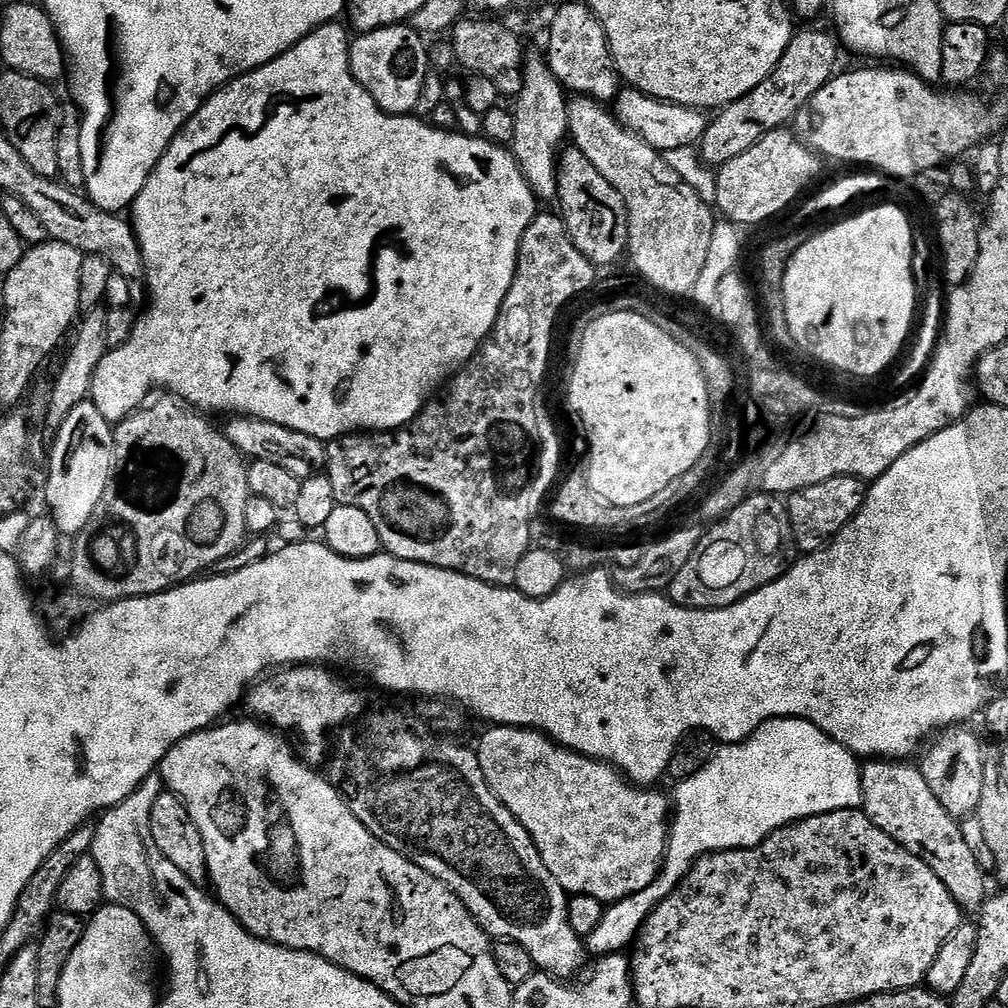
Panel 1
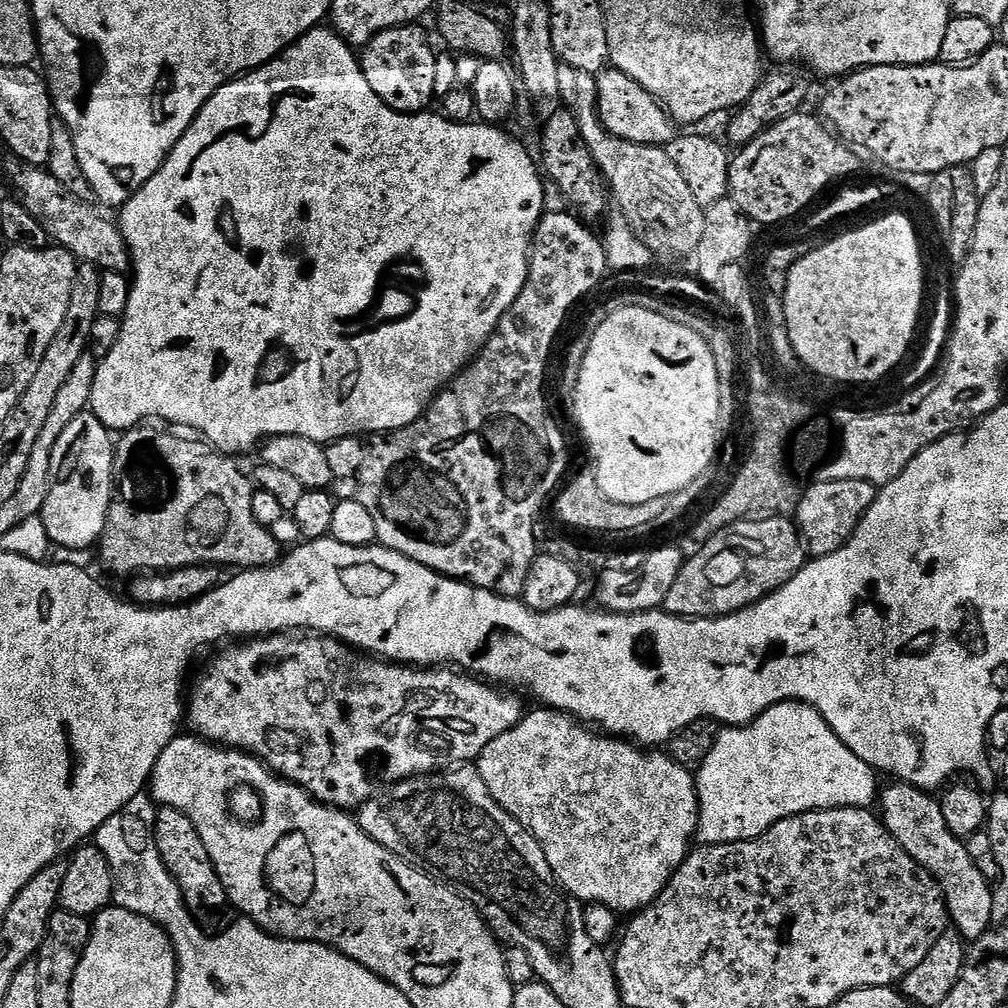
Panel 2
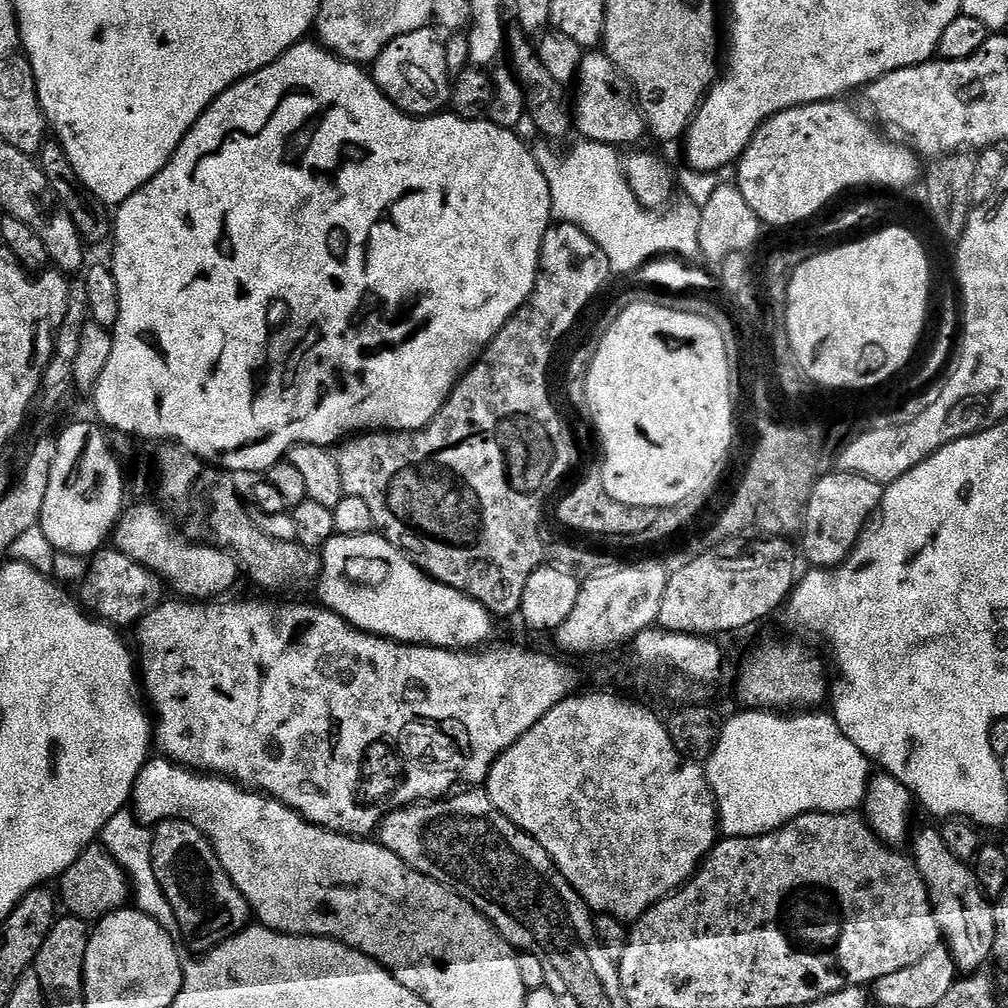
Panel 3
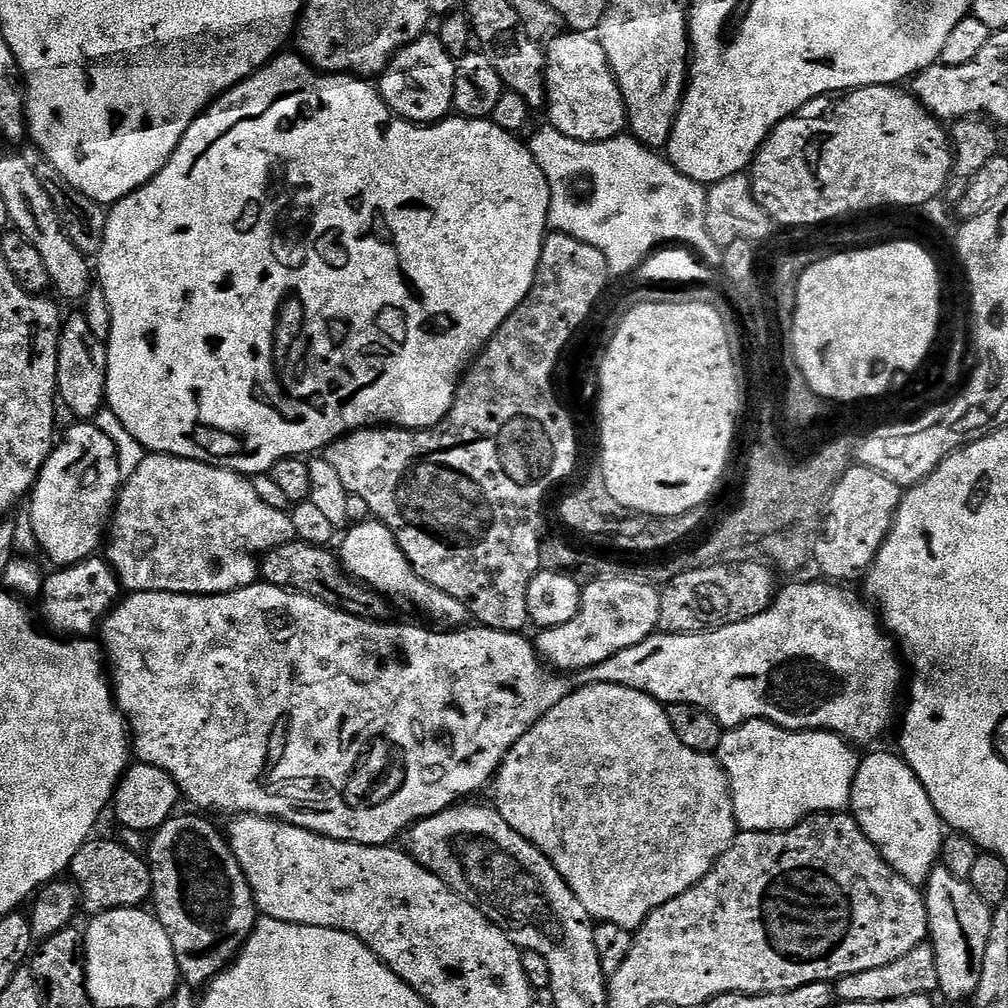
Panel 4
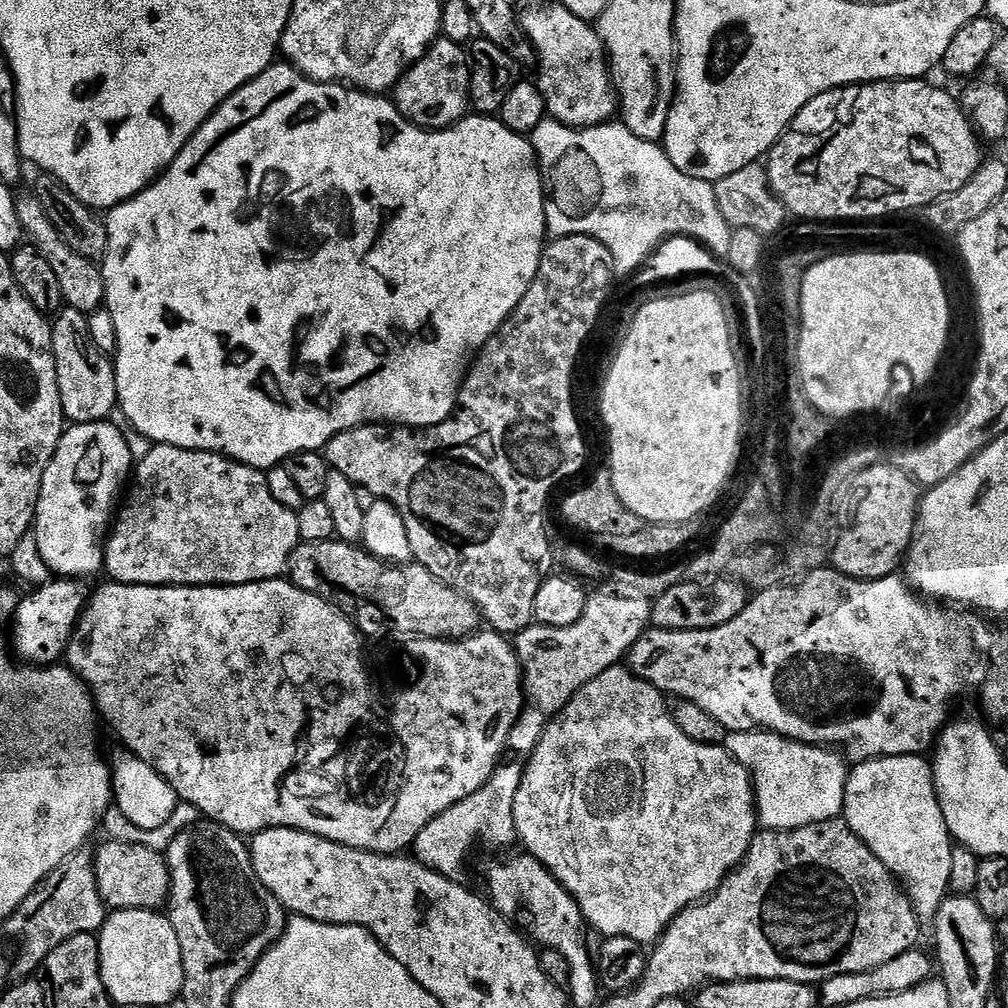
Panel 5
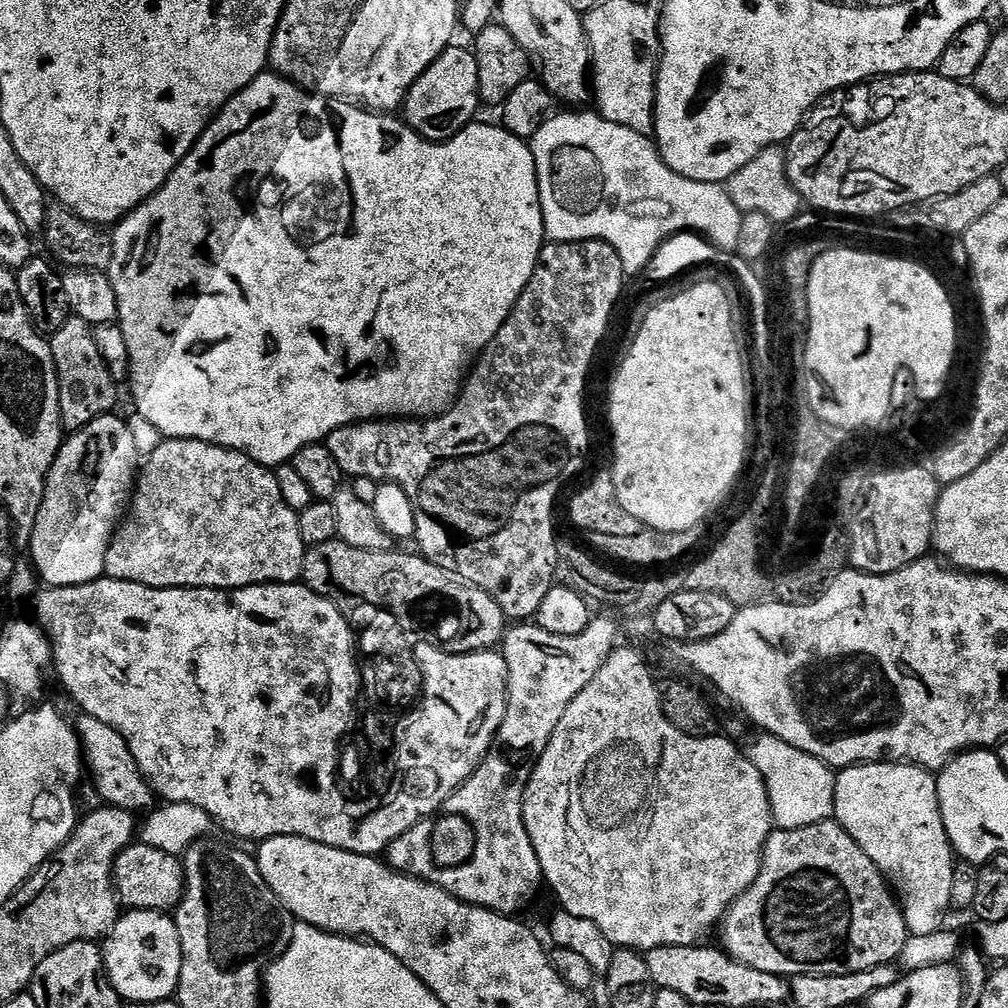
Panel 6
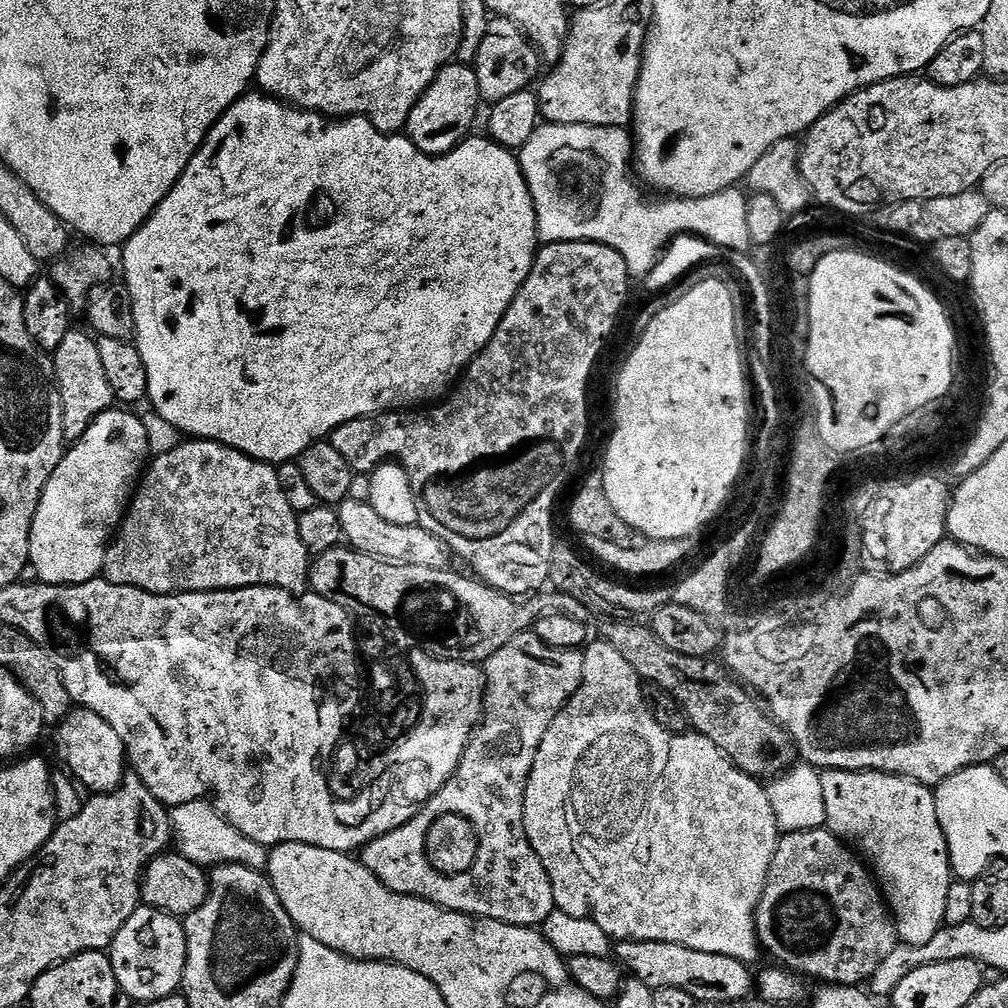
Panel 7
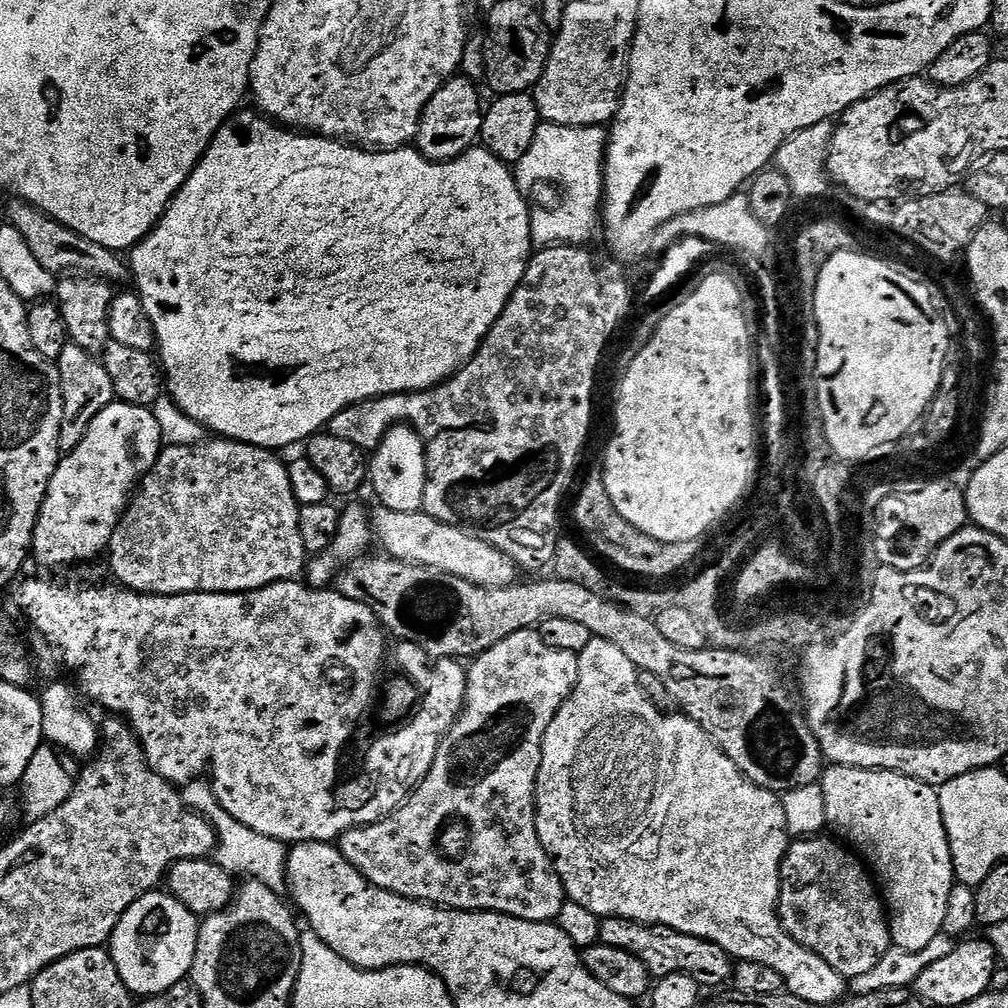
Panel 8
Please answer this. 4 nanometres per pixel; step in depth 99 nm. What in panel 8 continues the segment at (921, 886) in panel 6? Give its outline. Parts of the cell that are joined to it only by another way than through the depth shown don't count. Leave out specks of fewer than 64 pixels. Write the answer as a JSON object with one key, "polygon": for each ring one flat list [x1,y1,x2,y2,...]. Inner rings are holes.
{"polygon":[[841,764,825,767,824,775,818,783,826,802,827,827,833,828,837,832,833,833,845,845,859,853,871,875,878,881,878,888,890,917,893,945,907,952,926,950,926,946,930,946,930,942,934,942,934,938,943,933,950,890,957,883,950,842,940,809,939,791,933,785,897,772,851,768]]}

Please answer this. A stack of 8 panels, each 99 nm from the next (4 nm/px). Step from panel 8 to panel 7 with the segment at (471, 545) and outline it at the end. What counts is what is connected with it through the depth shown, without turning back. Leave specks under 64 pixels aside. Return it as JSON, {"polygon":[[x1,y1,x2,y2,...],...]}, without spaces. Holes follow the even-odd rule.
{"polygon":[[346,499,337,507,339,521,342,522,344,540,351,547,360,552,381,556,387,560,402,560,406,564,443,565,446,544,443,539,439,540,431,527,424,528,420,524,414,526,396,526,394,522,386,522,378,510,366,501,354,501]]}

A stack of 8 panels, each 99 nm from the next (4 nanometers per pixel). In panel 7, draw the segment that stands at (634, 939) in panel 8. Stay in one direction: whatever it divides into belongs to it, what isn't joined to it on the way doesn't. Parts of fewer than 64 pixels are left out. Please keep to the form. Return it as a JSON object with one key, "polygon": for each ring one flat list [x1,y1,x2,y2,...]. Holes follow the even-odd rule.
{"polygon":[[622,940,615,945,614,952,625,965,628,963,636,971,633,973,637,977,647,981,652,988,672,985,689,990,720,988,719,995,724,998,744,998,754,988,754,972,748,969,751,967,745,961,735,960,726,954,694,950,669,940]]}

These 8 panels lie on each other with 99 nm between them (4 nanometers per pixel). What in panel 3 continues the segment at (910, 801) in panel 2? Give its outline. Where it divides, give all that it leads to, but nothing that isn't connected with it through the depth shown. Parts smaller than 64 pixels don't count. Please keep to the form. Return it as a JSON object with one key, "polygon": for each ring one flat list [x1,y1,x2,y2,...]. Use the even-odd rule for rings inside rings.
{"polygon":[[939,827,924,828,913,835,911,859,920,871,921,878,928,883,932,909,936,911,943,943,948,945,956,960,956,969,961,975,972,975,981,971,992,958,995,914,993,903,982,891,976,873,965,861,954,858,942,842]]}

